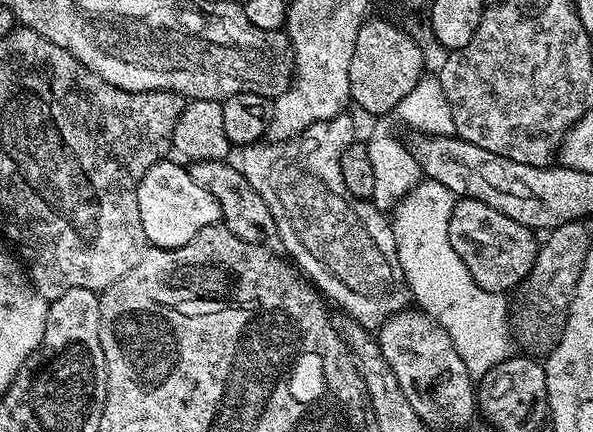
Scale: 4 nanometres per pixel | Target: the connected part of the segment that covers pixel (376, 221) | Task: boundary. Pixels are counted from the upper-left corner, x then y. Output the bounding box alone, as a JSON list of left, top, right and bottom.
[238,114,410,330]

